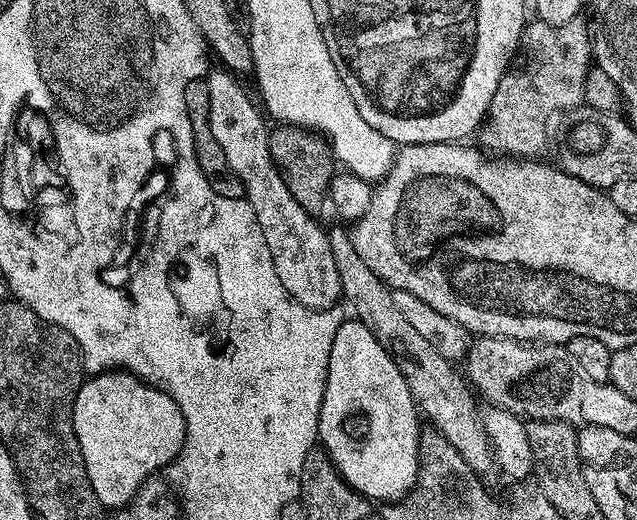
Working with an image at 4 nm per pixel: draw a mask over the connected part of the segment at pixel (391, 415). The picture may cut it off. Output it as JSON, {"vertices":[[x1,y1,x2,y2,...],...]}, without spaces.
{"vertices":[[344,319,331,342,325,396,315,432,342,480,358,496,366,501,400,502,412,493,423,447,417,416,417,402,392,354,361,320]]}

